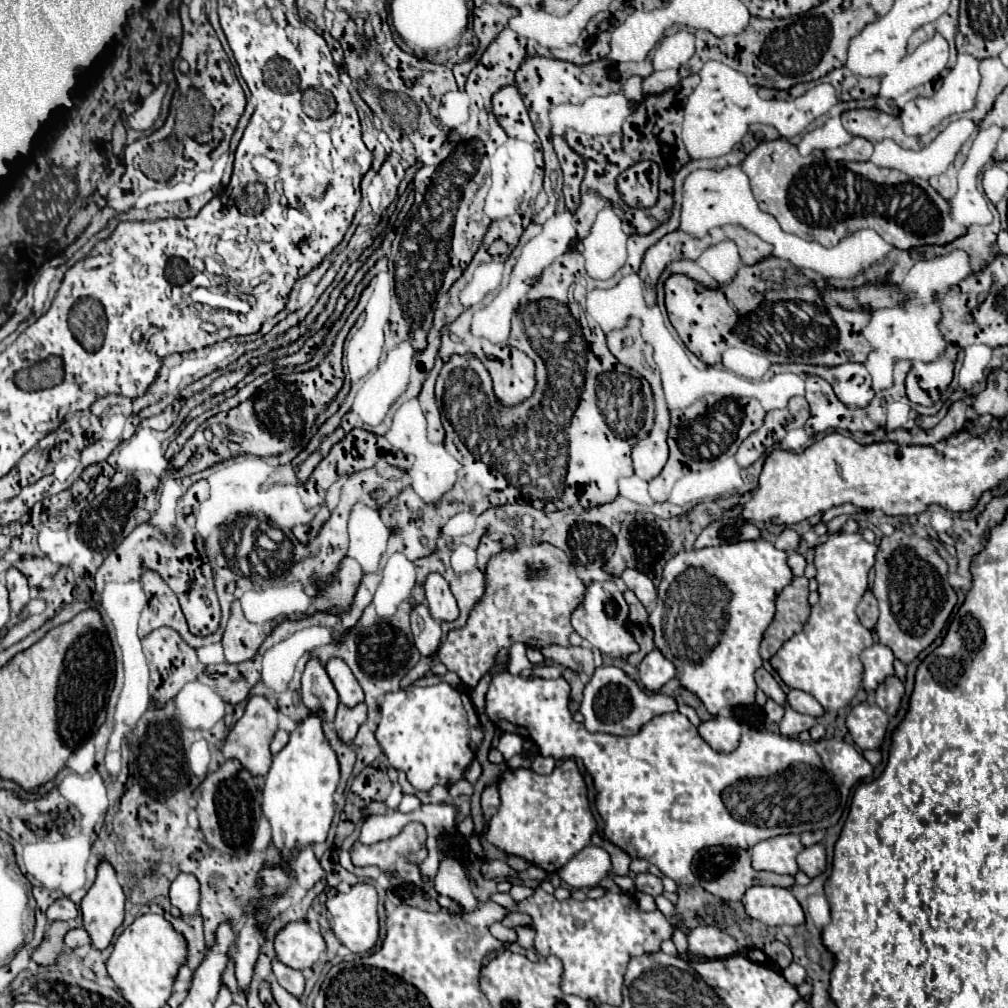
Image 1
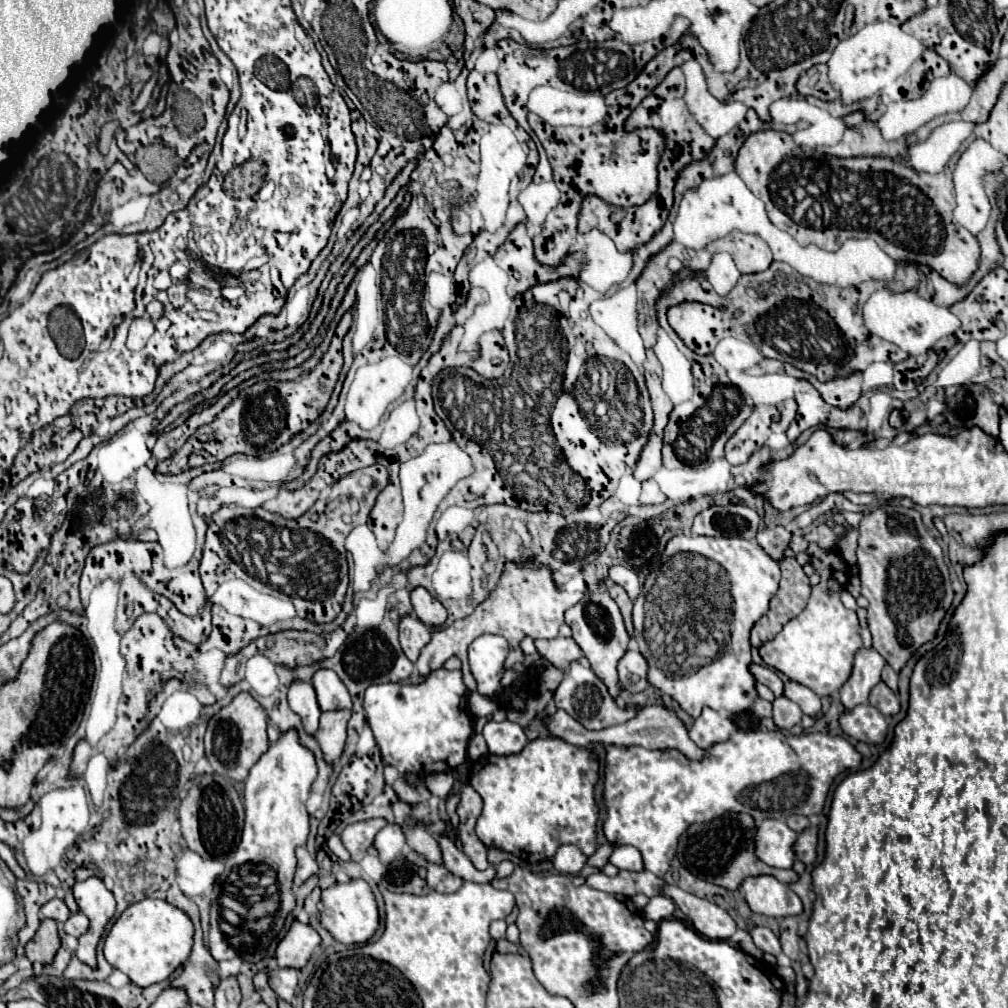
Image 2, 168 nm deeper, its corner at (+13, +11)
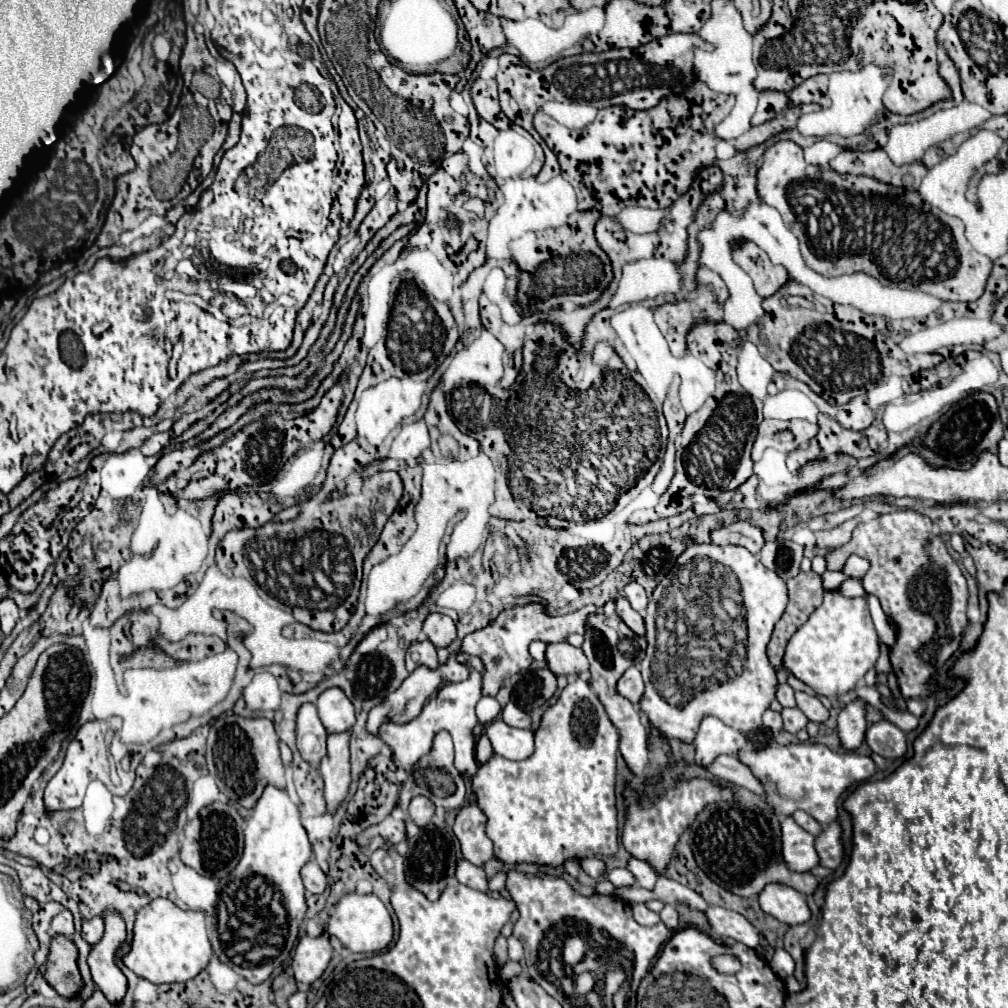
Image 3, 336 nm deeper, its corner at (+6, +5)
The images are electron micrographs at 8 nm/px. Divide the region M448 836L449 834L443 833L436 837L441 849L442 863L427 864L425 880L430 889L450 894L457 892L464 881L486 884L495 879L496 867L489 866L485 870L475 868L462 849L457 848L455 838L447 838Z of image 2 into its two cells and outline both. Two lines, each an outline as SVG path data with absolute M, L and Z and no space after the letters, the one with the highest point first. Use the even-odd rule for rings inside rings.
M443 833L436 837L439 849L441 849L442 863L451 874L463 881L471 881L479 884L490 883L495 879L496 867L489 866L485 870L475 868L471 860L463 854L462 849L455 845L455 838L447 838L449 834Z
M429 863L427 864L427 881L428 886L436 892L442 892L443 894L450 894L452 892L457 892L461 885L463 885L463 880L457 876L454 876L441 864Z

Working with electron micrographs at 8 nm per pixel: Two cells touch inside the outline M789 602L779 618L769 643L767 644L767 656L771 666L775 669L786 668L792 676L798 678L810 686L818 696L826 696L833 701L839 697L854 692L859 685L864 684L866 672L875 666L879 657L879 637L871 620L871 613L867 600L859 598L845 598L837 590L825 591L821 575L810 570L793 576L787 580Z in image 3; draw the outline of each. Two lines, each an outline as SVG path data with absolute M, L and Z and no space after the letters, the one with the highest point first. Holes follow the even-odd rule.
M810 570L793 576L787 580L789 602L779 618L769 643L767 644L767 656L771 666L781 669L785 648L794 632L804 625L812 612L822 605L825 590L821 575Z
M837 590L825 591L822 605L812 612L808 621L794 632L785 648L782 667L810 686L818 696L826 696L833 701L839 697L854 692L859 685L864 684L866 672L875 666L879 657L879 637L871 620L867 600L859 598L845 598Z

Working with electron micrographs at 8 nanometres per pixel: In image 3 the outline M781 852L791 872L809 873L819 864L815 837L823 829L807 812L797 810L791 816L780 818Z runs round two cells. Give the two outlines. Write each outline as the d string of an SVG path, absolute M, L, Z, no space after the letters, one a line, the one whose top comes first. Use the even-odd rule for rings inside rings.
M802 810L794 812L791 818L794 818L796 824L800 825L800 828L803 828L805 832L812 833L815 837L823 829L817 820L814 820L812 816L809 816L807 812L803 812Z
M791 816L780 818L781 852L791 872L809 873L819 864L815 836L805 832Z

